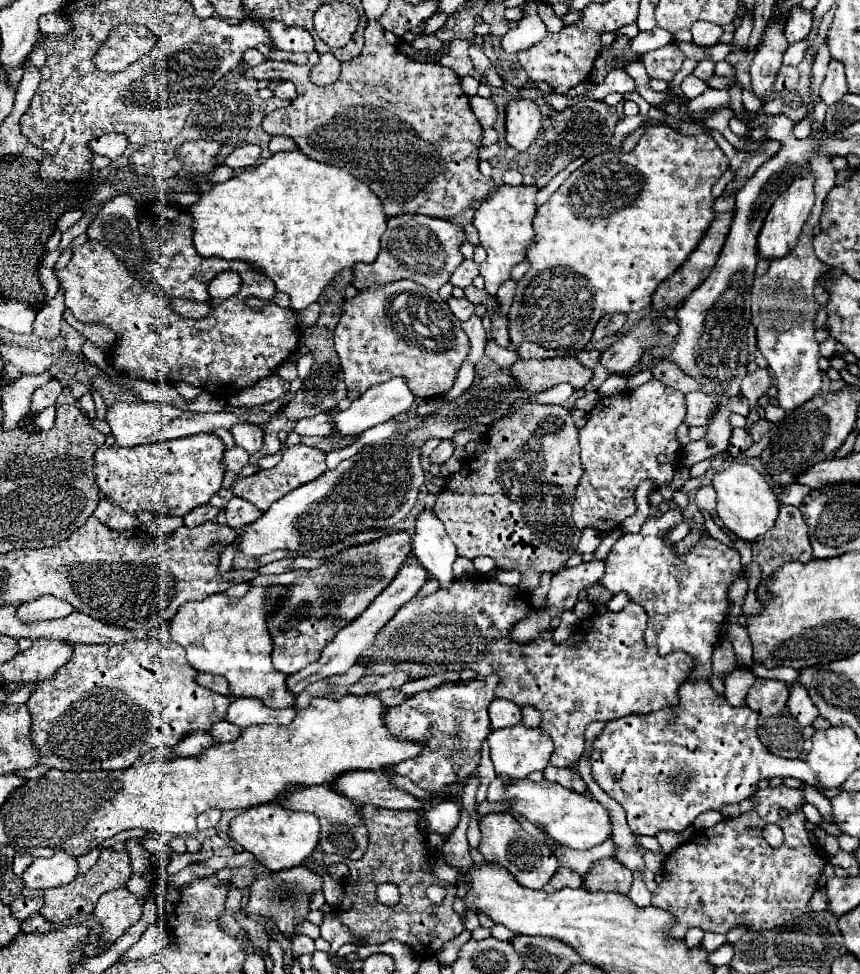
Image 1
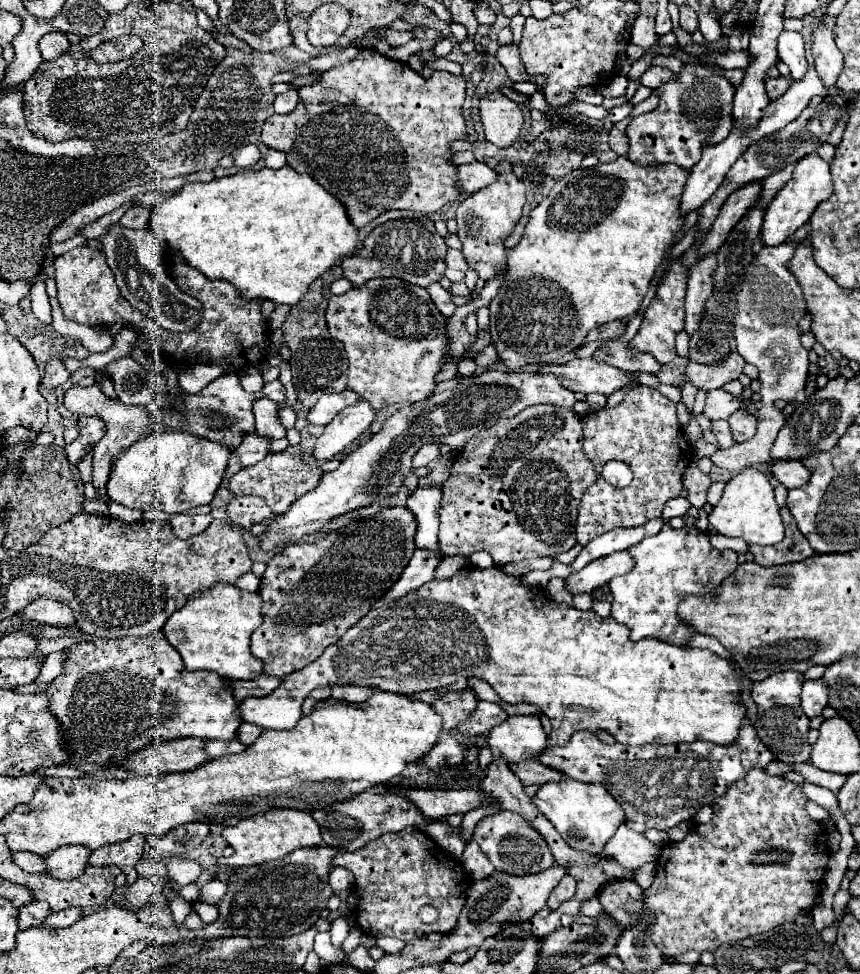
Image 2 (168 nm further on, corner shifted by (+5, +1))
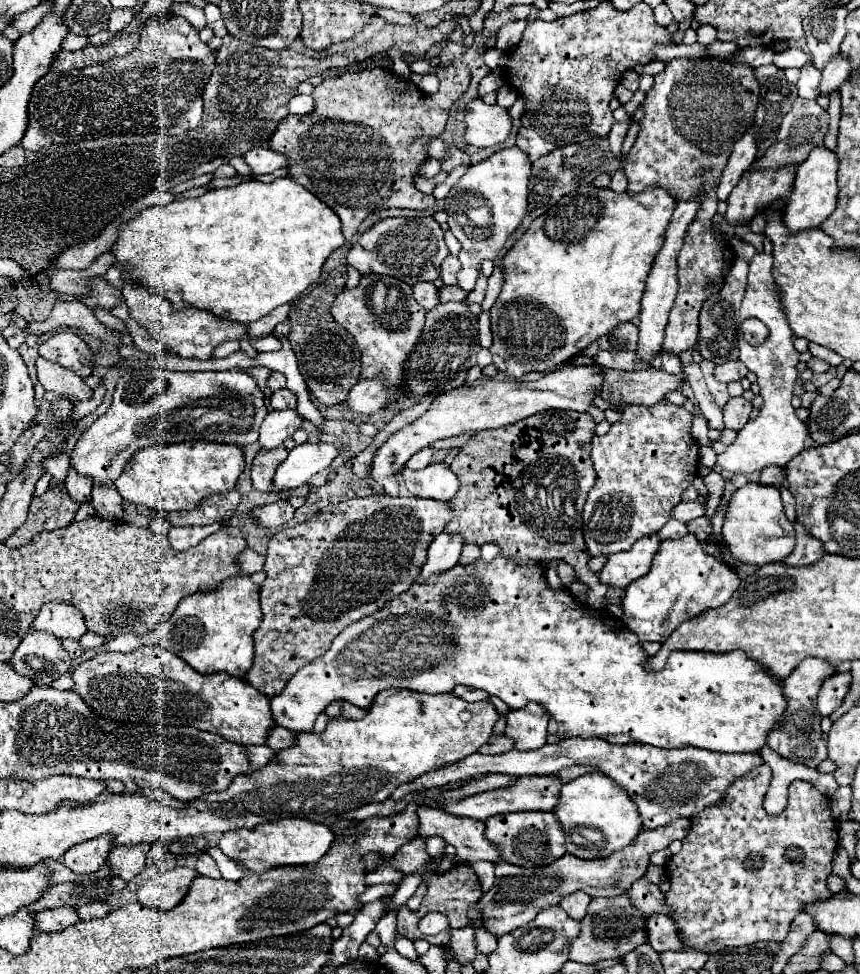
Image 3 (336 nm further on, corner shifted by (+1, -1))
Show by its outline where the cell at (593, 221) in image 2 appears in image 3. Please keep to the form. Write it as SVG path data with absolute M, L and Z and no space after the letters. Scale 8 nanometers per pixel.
M582 184L538 216L504 256L504 286L490 310L494 366L512 378L534 370L550 370L580 354L590 342L610 334L620 322L638 318L646 278L662 248L674 208L676 200L660 186L640 194L618 194L610 188Z

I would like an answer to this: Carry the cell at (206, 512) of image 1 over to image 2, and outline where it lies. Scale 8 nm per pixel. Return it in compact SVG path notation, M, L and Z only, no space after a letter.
M174 514L170 518L170 526L180 540L188 540L192 536L202 534L212 520L214 518L210 514Z

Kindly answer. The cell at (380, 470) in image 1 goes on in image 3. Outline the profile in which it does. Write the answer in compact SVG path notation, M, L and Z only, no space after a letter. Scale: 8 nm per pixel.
M580 366L580 368L566 368L566 370L546 374L536 382L486 380L480 386L460 386L456 390L444 392L432 402L432 406L418 420L388 436L388 440L374 454L374 462L368 470L368 478L383 486L385 492L391 492L387 494L397 497L400 470L406 466L410 456L430 446L432 442L442 438L462 436L464 432L502 428L506 424L514 424L518 420L524 420L532 414L538 414L550 408L586 412L586 408L592 404L592 398L596 396L596 390L600 390L600 386L602 386L602 376L592 366Z

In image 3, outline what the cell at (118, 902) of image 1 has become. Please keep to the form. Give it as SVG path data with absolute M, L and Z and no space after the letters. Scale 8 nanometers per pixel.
M172 868L166 872L158 872L148 878L136 892L136 898L142 906L172 910L186 896L190 882L196 878L194 868Z

